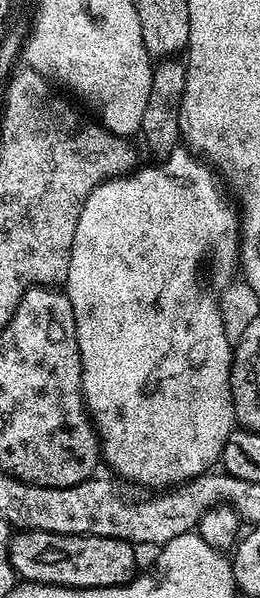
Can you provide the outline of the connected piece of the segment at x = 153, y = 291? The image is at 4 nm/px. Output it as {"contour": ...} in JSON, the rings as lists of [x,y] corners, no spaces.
{"contour":[[[186,146],[176,147],[162,161],[155,161],[152,167],[142,167],[128,174],[118,175],[115,179],[107,179],[99,183],[93,193],[89,193],[77,217],[77,233],[73,233],[73,249],[65,294],[73,305],[75,336],[81,355],[83,406],[87,408],[87,413],[95,425],[95,432],[99,434],[102,458],[120,475],[115,474],[120,480],[128,479],[139,487],[153,487],[149,489],[168,489],[210,472],[222,460],[225,441],[237,427],[231,396],[233,340],[225,333],[219,301],[221,293],[236,282],[241,271],[241,215],[233,203],[231,208],[231,203],[219,184],[220,176]]]}

